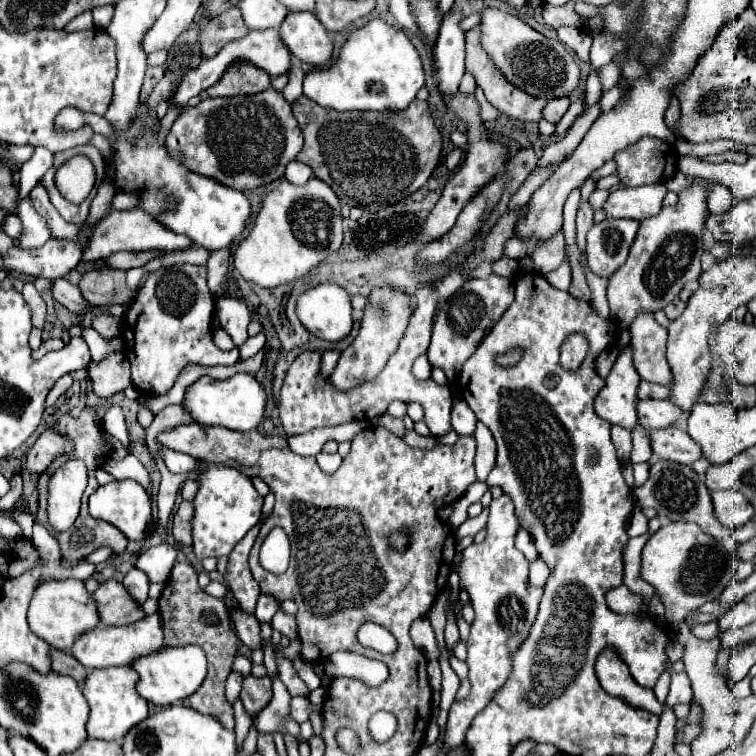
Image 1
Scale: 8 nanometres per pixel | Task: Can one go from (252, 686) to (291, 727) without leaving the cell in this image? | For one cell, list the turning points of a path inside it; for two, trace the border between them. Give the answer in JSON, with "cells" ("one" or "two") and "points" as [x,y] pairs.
{"cells":"two","points":[[254,718],[257,717],[258,713],[261,712],[261,710],[264,710],[273,699],[272,679]]}

